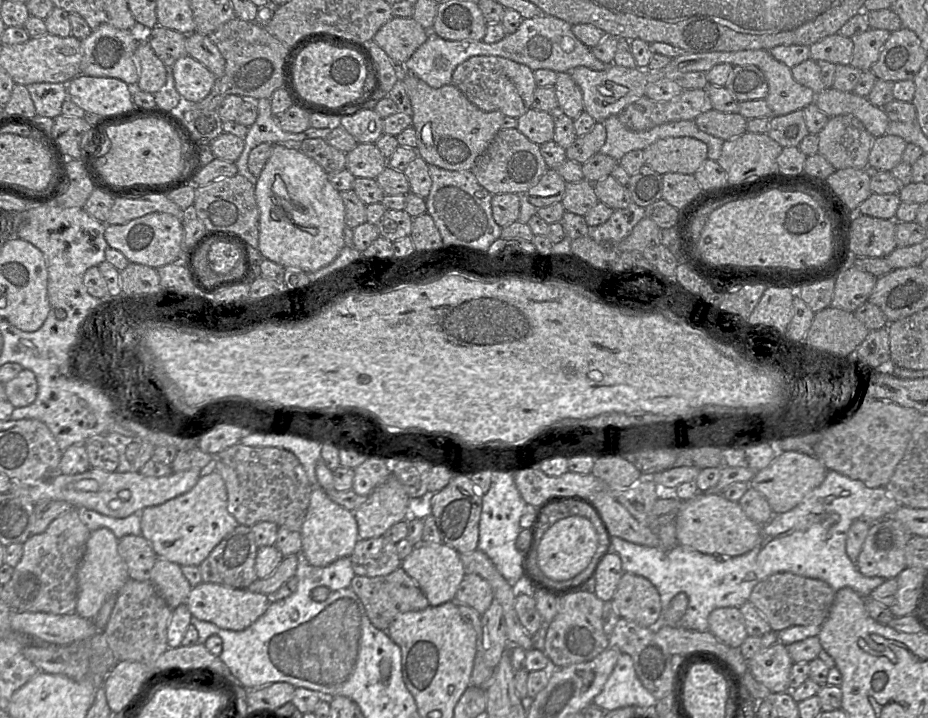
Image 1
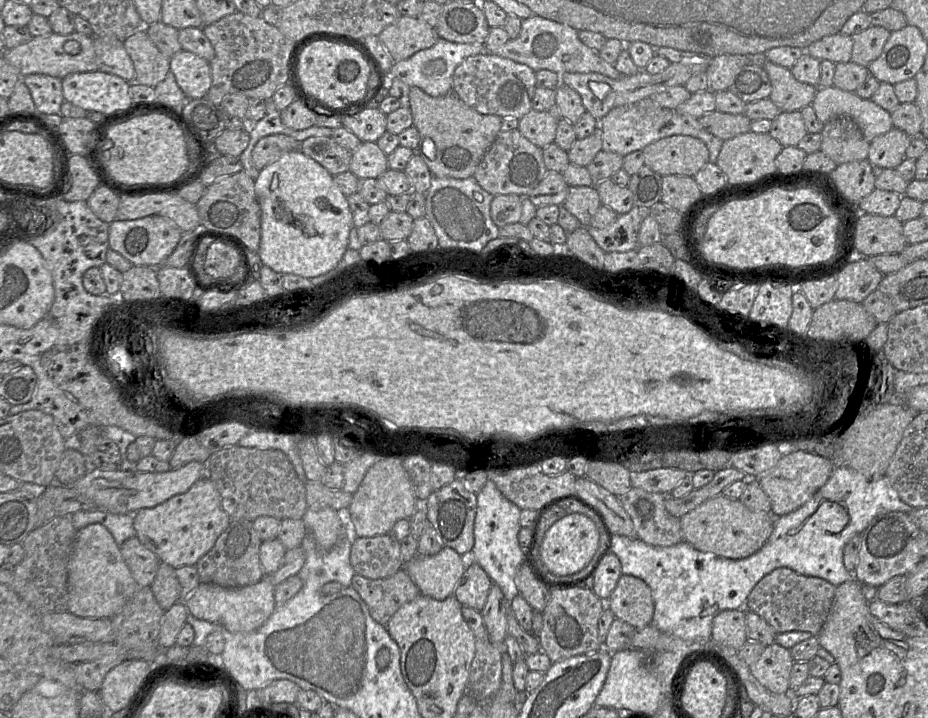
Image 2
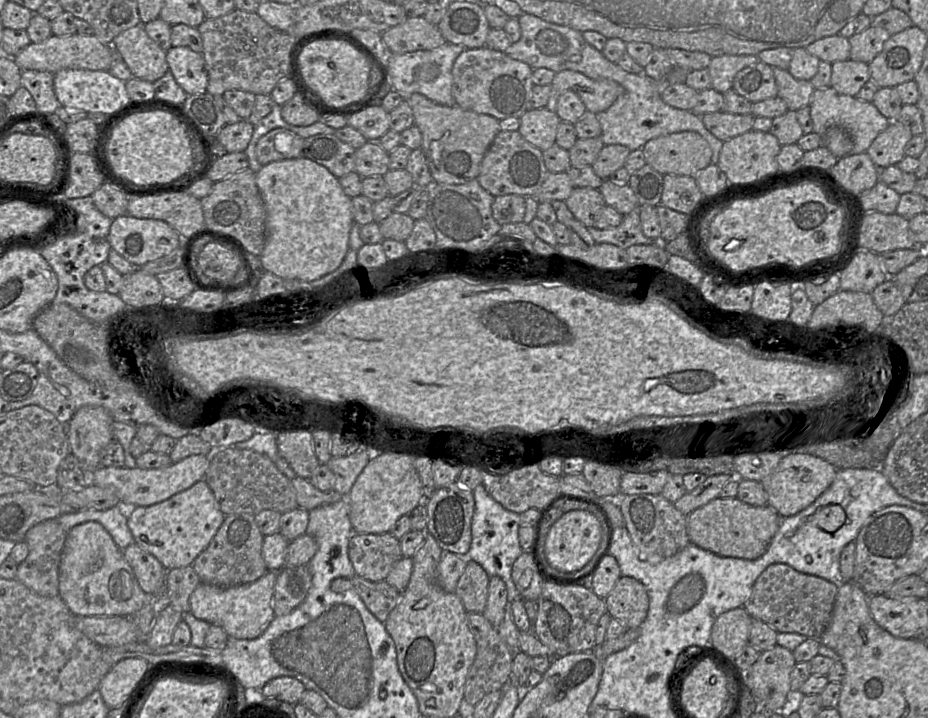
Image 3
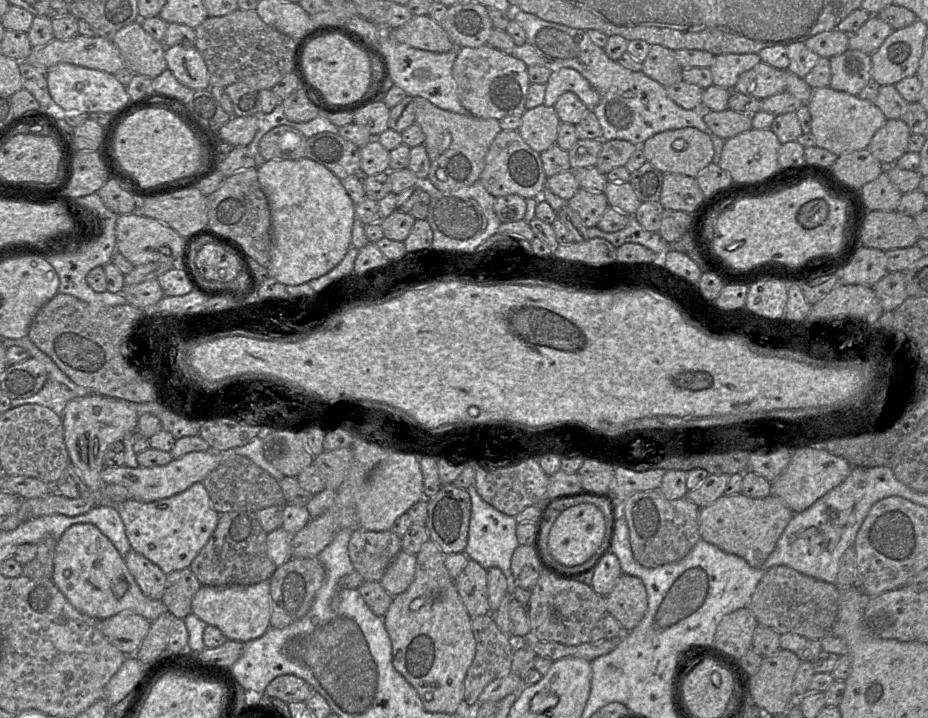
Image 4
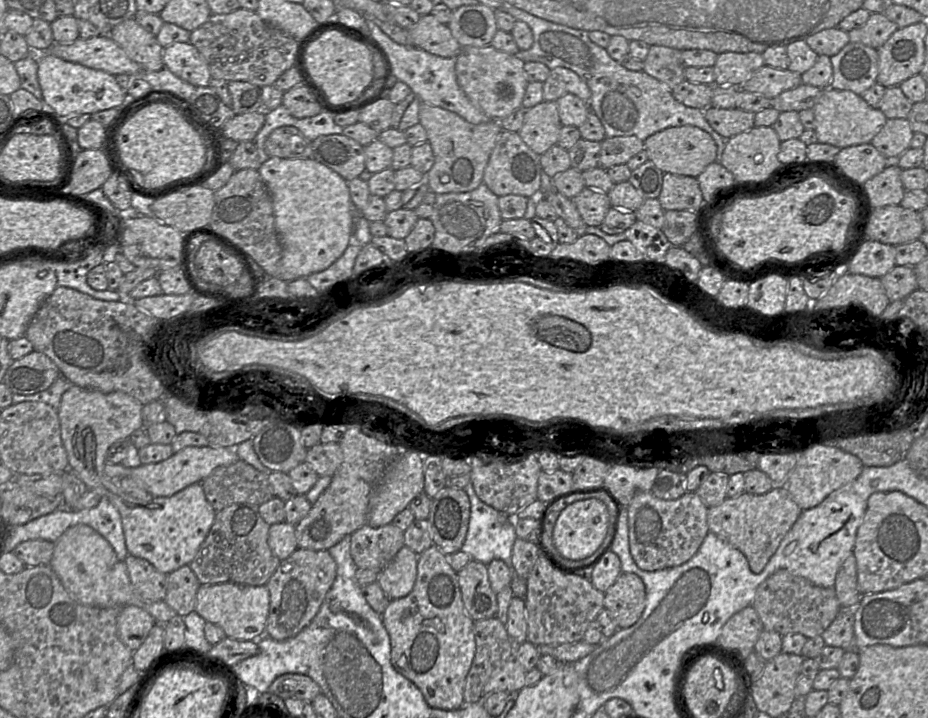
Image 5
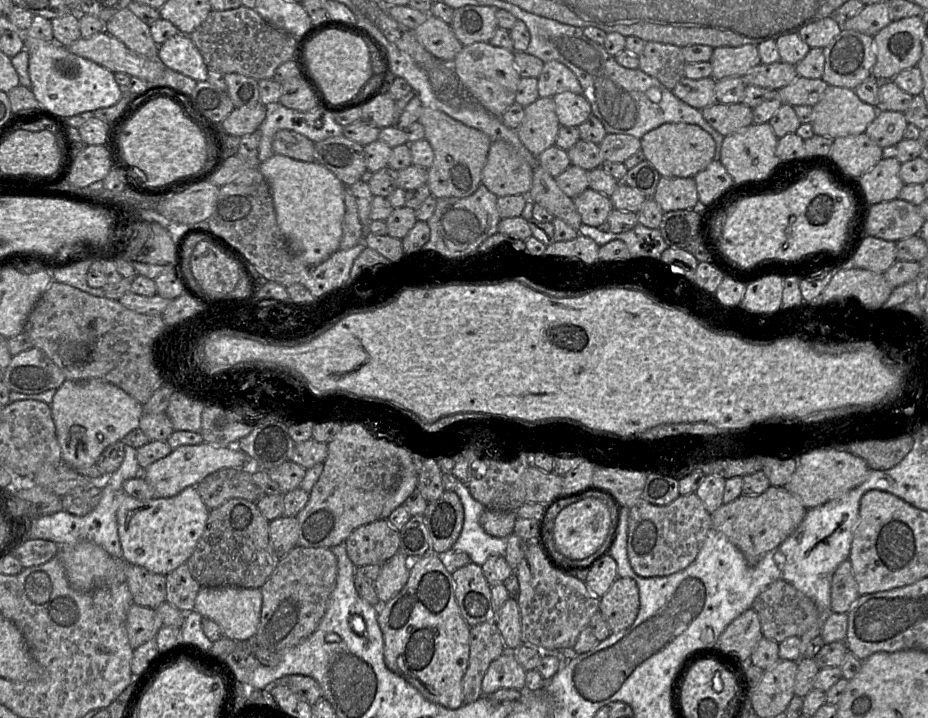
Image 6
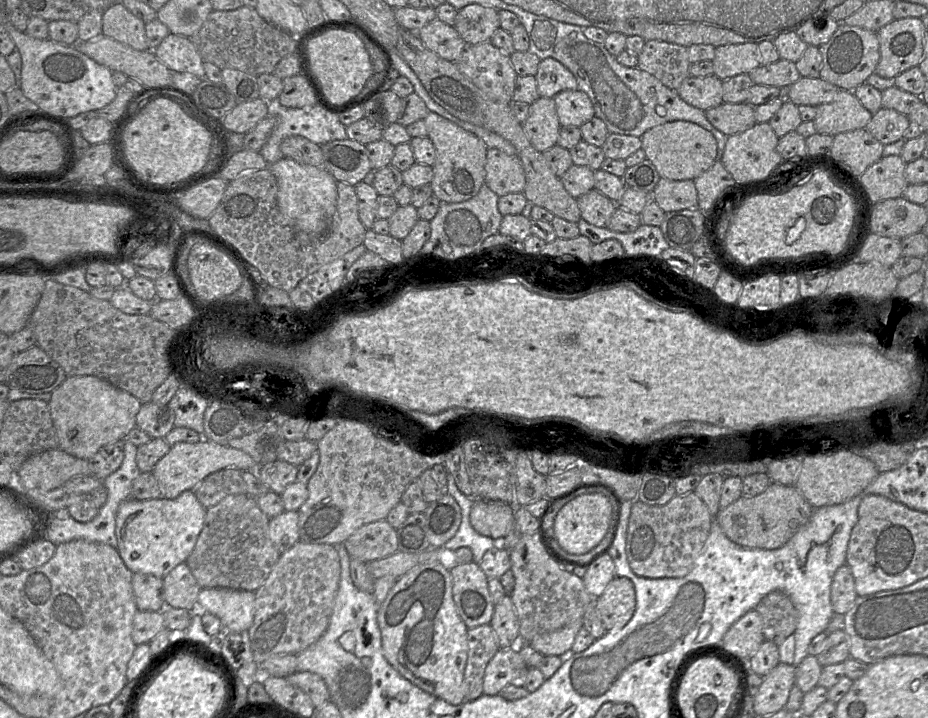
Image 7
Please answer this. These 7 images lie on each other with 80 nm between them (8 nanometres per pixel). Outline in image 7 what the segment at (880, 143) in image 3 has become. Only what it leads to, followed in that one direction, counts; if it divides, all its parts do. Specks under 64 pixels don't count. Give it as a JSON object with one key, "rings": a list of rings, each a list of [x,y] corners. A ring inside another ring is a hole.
{"rings":[[[881,107],[872,114],[865,129],[880,143],[887,145],[903,139],[909,123],[907,115]]]}

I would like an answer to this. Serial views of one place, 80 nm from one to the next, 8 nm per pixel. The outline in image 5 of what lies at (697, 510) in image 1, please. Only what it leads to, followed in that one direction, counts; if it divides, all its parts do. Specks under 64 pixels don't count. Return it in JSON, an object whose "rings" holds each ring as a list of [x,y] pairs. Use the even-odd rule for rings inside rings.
{"rings":[[[773,487],[760,495],[743,492],[735,497],[726,497],[721,504],[707,509],[708,531],[741,551],[751,571],[758,574],[775,554],[801,512],[802,509],[782,487]]]}

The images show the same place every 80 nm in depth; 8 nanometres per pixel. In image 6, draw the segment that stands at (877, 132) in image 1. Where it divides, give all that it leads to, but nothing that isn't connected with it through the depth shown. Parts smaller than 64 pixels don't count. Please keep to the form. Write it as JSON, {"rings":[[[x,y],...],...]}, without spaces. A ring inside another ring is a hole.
{"rings":[[[828,86],[813,106],[814,135],[836,139],[864,133],[875,119],[875,106],[861,101],[854,89]]]}

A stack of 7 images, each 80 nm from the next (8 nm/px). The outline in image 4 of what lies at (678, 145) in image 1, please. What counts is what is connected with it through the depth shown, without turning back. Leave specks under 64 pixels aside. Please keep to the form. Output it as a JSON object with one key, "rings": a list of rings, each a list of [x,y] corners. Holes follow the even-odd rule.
{"rings":[[[692,127],[657,133],[645,140],[641,149],[646,161],[662,173],[678,173],[690,177],[696,177],[712,162],[714,156],[714,147],[710,137]]]}

